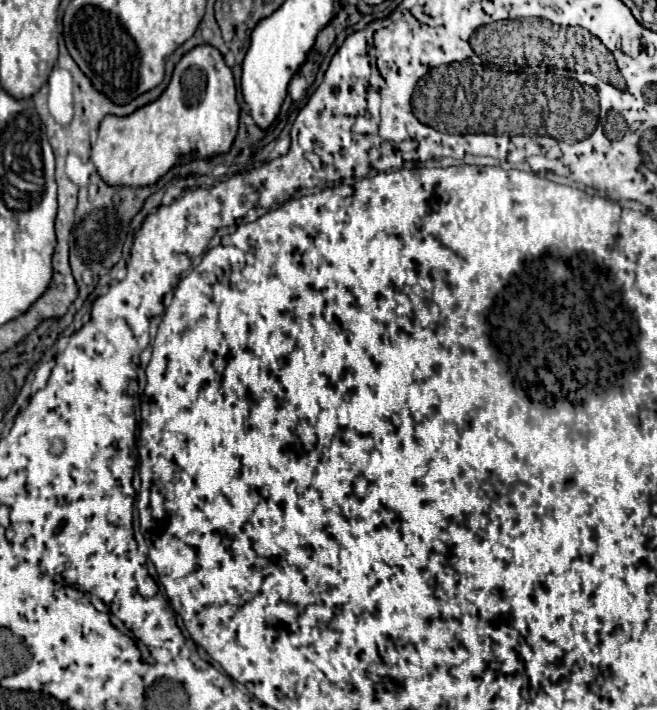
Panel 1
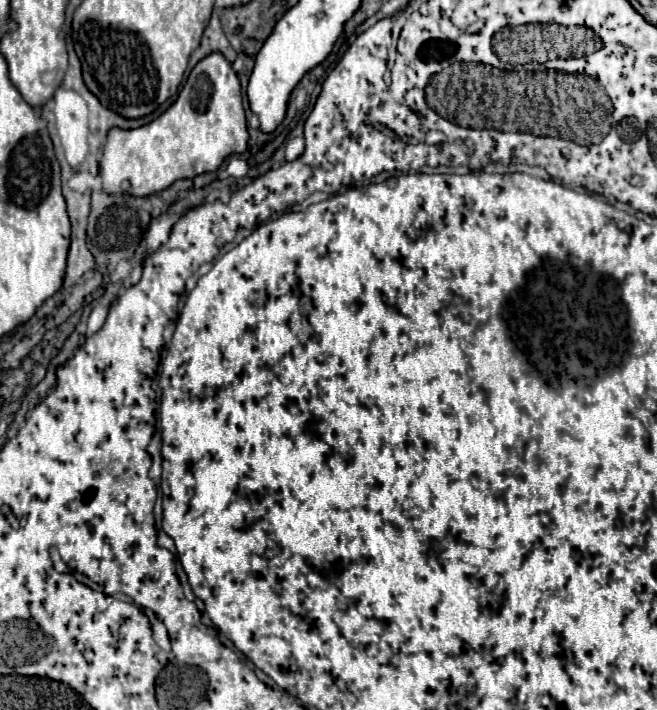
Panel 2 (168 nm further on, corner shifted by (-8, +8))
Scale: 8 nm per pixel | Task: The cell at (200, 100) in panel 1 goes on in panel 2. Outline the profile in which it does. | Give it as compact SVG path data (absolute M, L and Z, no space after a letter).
M212 52L190 70L188 80L182 86L176 102L162 116L140 128L130 128L130 130L112 128L108 132L108 142L100 158L100 176L104 190L110 194L128 192L132 196L148 196L168 188L174 180L192 178L202 172L214 172L226 156L244 152L246 144L248 144L248 132L246 132L246 116L242 106L238 74L220 52Z

